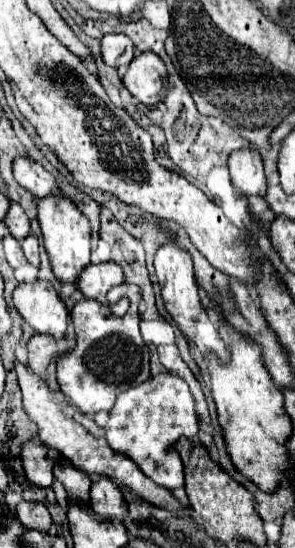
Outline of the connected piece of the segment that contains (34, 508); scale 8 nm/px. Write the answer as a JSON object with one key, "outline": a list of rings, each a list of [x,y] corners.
{"outline":[[[21,501],[17,505],[17,517],[25,529],[47,531],[53,523],[47,507],[43,503],[35,503],[35,501]]]}

